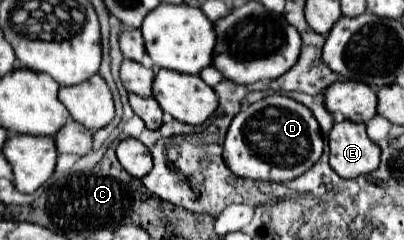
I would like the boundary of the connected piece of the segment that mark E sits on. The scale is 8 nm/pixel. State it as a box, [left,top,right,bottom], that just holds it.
[329,120,381,178]

